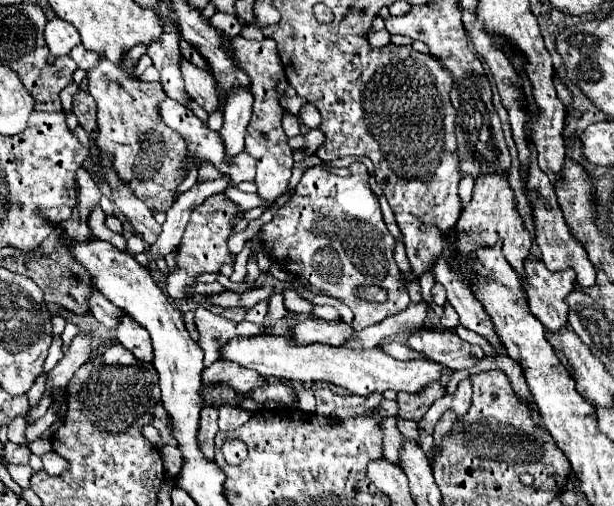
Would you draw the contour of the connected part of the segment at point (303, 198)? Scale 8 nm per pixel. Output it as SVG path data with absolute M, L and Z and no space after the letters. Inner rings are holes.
M359 161L349 167L319 165L307 169L291 199L259 231L269 257L277 265L291 275L307 279L315 293L327 291L353 311L353 327L357 331L407 309L411 303L393 259L395 239L385 227L375 193L369 189L367 167ZM363 285L385 289L387 301L383 305L365 305L357 297L357 289Z

